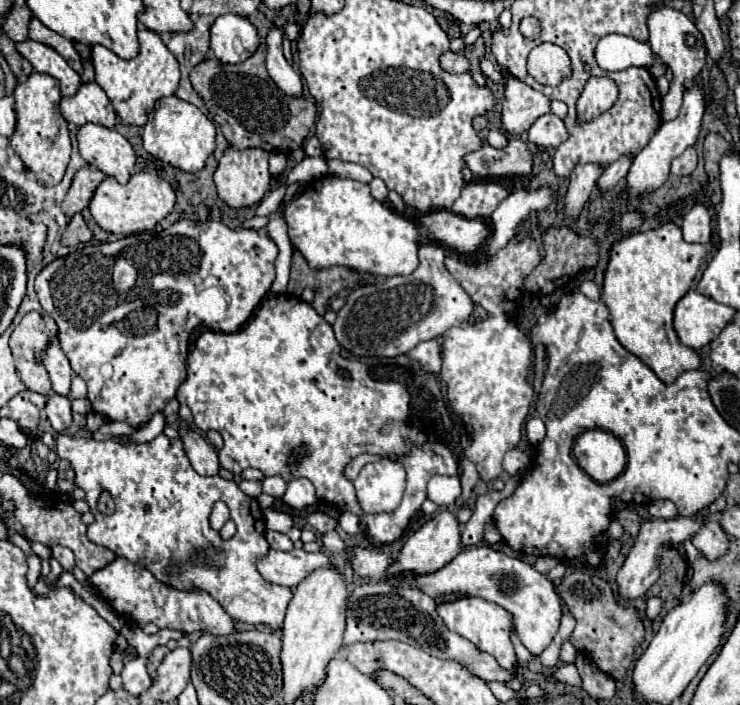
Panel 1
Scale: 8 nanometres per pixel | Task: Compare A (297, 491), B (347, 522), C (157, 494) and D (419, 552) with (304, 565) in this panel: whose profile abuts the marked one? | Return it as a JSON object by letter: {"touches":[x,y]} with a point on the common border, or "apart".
{"A":"apart","B":"apart","C":{"touches":[264,578]},"D":"apart"}

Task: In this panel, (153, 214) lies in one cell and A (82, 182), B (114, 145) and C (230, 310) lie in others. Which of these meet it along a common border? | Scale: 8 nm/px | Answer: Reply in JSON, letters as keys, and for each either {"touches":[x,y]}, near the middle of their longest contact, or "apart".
{"A":{"touches":[94,191]},"B":{"touches":[118,180]},"C":{"touches":[139,232]}}

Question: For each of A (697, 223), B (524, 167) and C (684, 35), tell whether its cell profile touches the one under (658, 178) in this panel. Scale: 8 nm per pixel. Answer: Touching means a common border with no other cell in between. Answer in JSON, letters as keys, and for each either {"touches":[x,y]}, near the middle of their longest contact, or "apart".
{"A":"apart","B":"apart","C":{"touches":[681,102]}}

